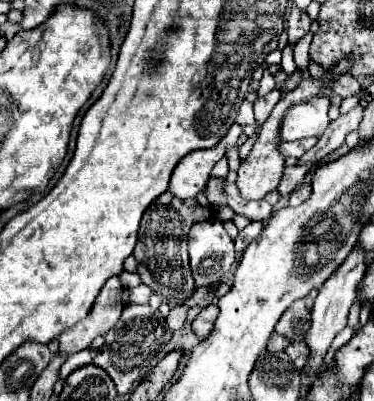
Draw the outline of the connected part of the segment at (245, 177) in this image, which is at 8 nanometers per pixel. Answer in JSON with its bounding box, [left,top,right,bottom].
[237,78,325,200]

